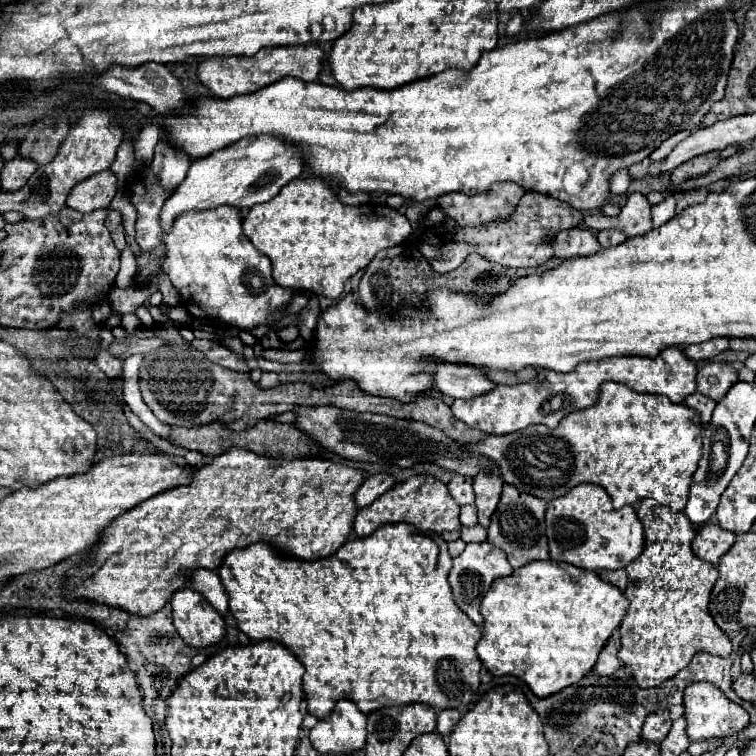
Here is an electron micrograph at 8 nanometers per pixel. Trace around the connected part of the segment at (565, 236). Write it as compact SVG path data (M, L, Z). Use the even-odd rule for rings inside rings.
M571 228L557 234L551 242L553 258L557 260L571 260L577 256L589 256L601 250L595 234L585 228Z

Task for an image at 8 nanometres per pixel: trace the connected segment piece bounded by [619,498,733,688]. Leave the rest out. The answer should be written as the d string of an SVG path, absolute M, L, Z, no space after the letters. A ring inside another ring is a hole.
M649 498L639 504L637 514L645 528L645 550L627 566L629 610L621 622L619 660L631 670L637 686L651 688L673 678L697 652L729 656L733 646L709 614L707 604L719 572L713 564L695 558L691 550L695 528L689 518Z

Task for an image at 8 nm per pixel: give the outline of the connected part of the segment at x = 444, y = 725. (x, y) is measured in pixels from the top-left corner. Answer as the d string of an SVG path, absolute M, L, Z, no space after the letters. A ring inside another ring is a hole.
M439 710L437 732L443 734L443 738L447 738L447 734L453 730L453 726L459 722L459 718L461 718L459 710Z

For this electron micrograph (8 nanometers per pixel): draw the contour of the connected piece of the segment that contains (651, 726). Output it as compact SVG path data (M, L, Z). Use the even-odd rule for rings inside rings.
M659 710L657 714L649 714L649 718L645 718L645 726L643 726L641 738L649 740L649 742L661 742L667 736L669 728L671 728L669 712L667 710Z

